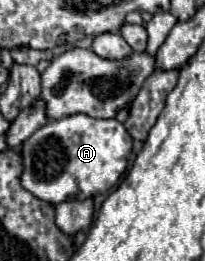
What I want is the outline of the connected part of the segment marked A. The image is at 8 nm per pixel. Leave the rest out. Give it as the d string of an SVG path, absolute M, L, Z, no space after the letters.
M70 115L46 121L20 147L24 171L20 183L34 197L58 205L68 199L88 199L110 191L128 167L132 137L116 119L94 119L88 115Z

